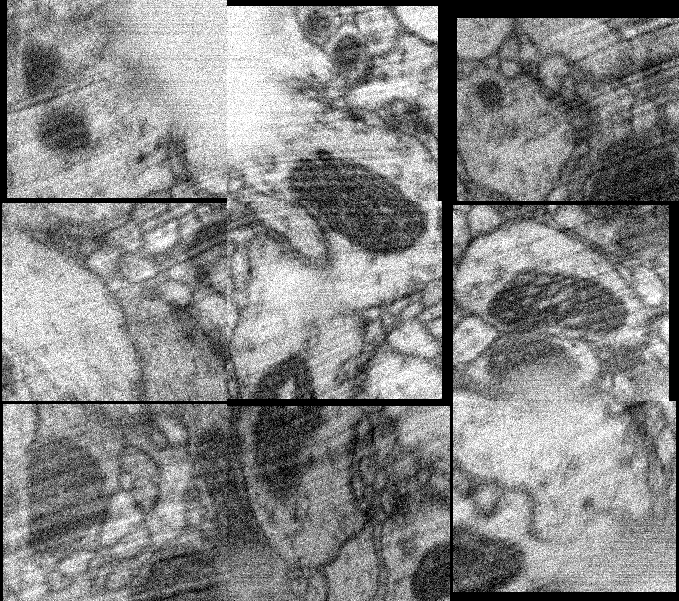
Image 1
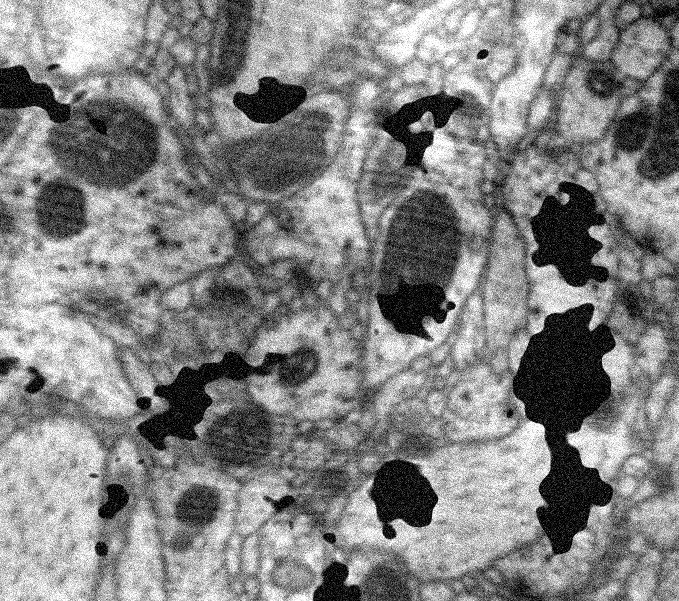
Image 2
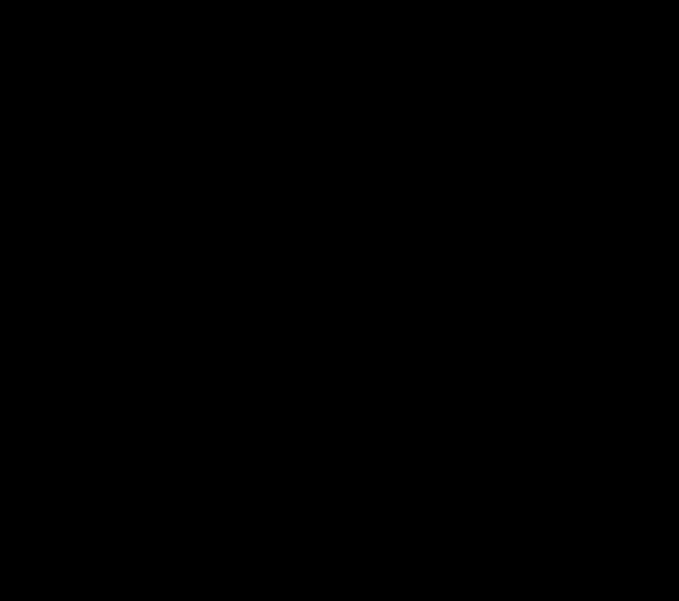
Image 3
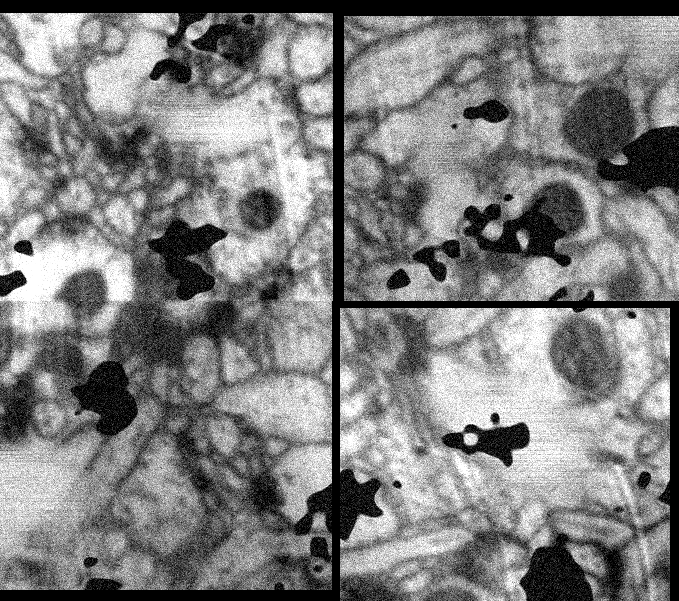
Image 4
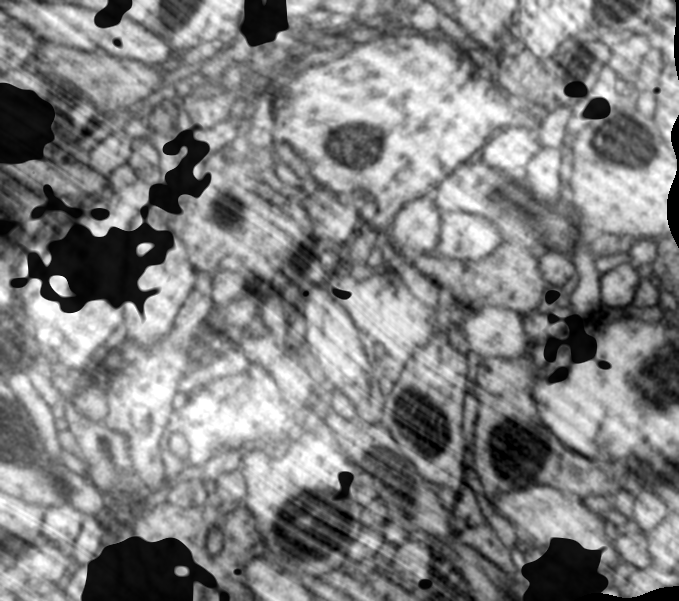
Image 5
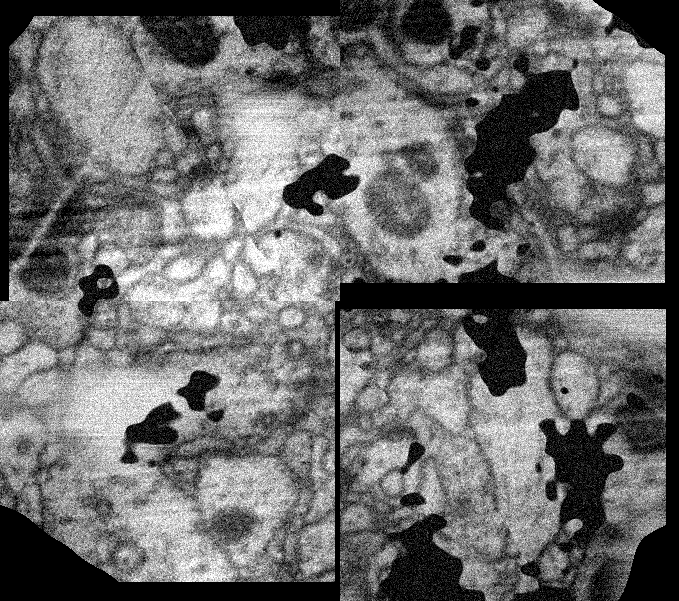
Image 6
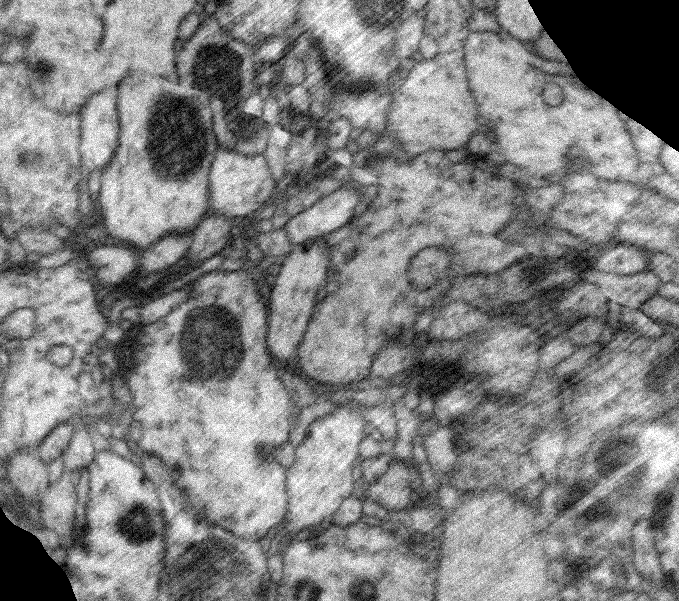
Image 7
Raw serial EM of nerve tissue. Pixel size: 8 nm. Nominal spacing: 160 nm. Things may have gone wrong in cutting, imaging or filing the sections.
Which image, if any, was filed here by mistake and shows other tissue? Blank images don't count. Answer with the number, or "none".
2

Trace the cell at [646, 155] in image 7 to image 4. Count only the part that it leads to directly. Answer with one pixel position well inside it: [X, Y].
[652, 549]

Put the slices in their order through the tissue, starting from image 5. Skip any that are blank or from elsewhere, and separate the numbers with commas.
5, 4, 6, 7, 1

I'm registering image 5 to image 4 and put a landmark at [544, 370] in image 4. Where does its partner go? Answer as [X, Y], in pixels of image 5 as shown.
[292, 482]

